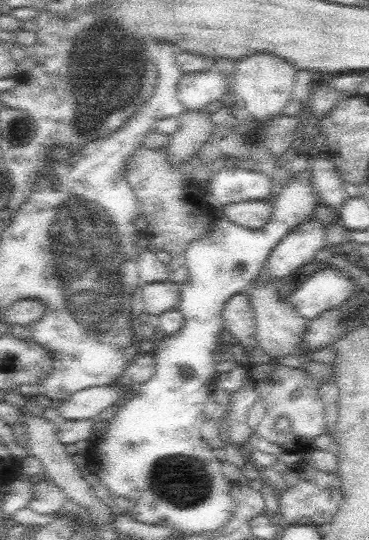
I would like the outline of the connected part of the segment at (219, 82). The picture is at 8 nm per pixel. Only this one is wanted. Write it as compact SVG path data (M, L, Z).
M201 71L181 75L177 83L177 99L185 111L203 111L209 103L219 101L227 93L229 81L221 73Z

